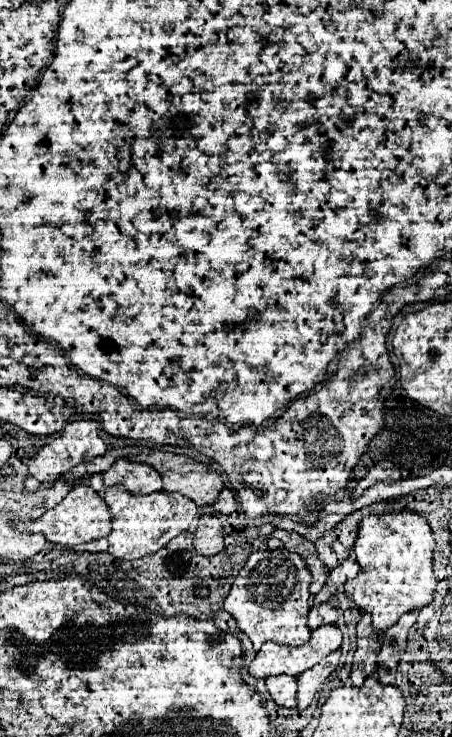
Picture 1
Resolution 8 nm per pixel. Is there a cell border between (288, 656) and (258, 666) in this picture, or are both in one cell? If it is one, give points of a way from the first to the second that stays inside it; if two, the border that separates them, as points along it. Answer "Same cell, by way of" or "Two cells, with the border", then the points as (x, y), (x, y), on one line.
Same cell, by way of (275, 667)

